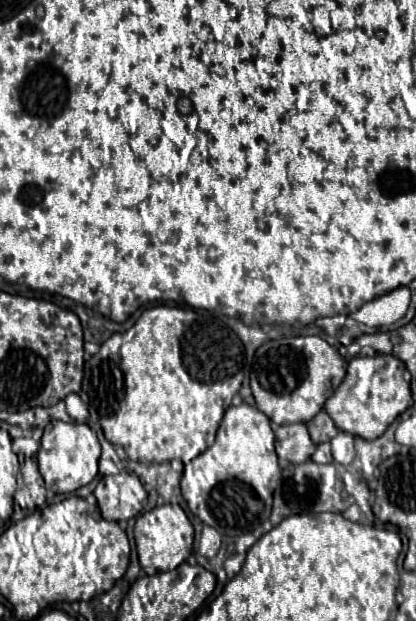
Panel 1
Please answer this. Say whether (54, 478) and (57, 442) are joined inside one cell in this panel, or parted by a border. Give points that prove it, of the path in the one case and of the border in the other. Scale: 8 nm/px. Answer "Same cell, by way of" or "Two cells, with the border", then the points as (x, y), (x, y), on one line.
Same cell, by way of (62, 460)

